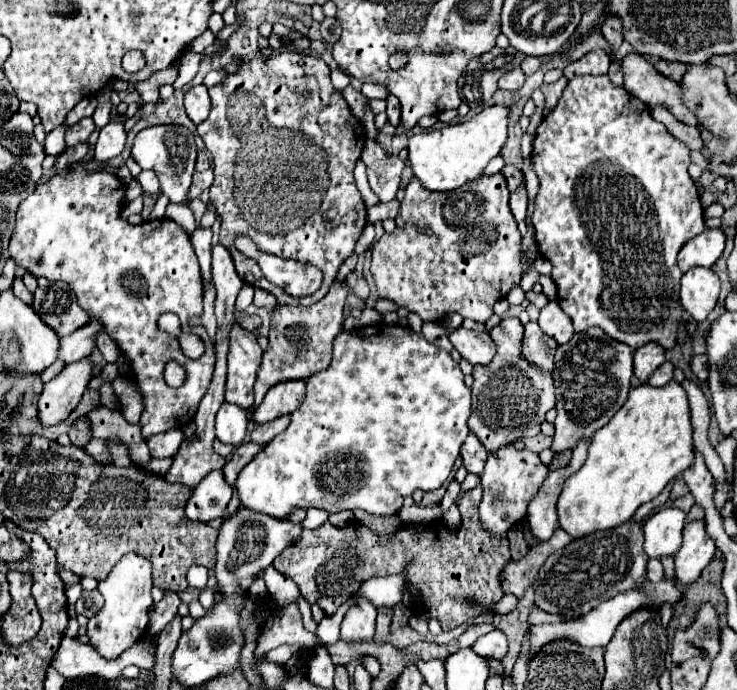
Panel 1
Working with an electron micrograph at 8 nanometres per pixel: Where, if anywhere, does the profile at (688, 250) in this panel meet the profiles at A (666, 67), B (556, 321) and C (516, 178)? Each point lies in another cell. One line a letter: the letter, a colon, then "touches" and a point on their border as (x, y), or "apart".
A: apart
B: apart
C: apart

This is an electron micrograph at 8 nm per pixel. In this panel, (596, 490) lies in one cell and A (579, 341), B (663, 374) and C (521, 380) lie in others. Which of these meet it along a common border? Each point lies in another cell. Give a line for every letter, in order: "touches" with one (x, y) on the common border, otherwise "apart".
A: touches (615, 413)
B: touches (658, 386)
C: apart

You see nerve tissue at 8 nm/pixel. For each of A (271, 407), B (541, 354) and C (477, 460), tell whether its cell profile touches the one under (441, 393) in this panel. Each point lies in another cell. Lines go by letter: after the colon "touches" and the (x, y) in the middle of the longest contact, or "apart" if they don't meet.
A: touches (303, 399)
B: apart
C: touches (462, 443)

